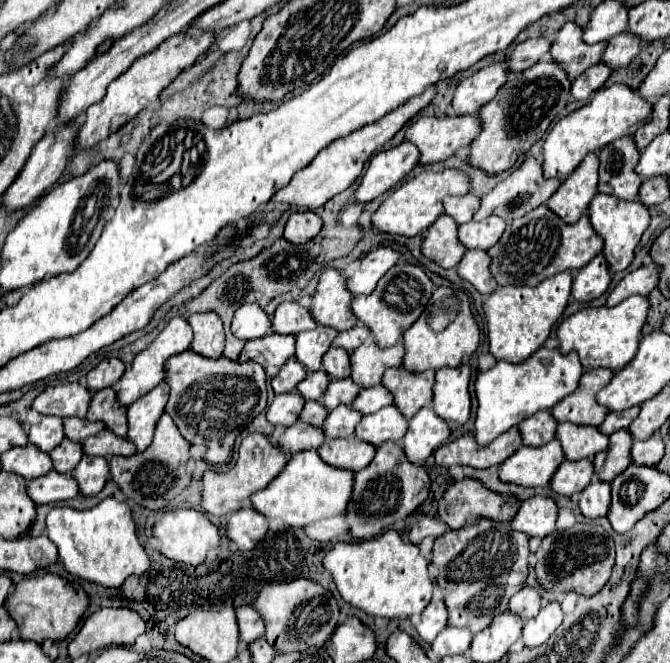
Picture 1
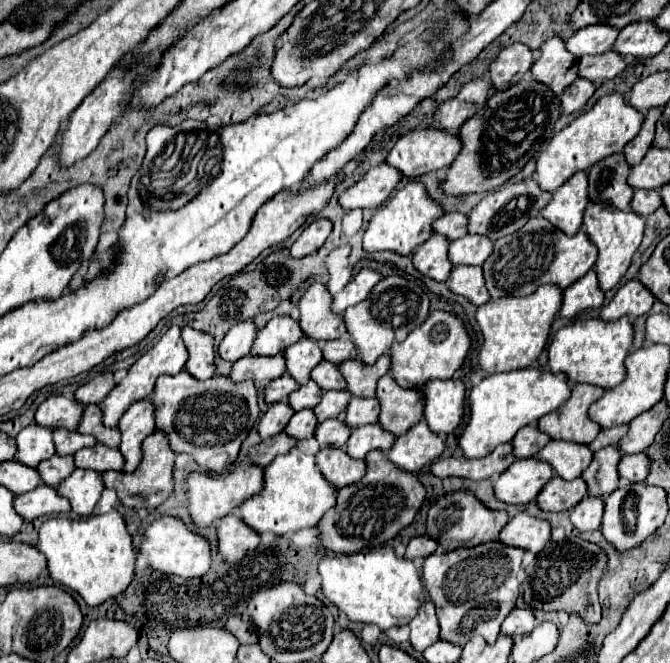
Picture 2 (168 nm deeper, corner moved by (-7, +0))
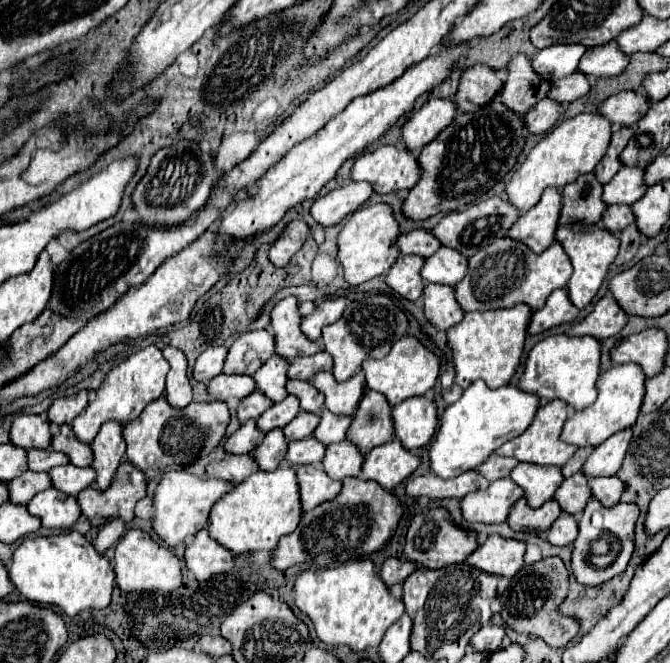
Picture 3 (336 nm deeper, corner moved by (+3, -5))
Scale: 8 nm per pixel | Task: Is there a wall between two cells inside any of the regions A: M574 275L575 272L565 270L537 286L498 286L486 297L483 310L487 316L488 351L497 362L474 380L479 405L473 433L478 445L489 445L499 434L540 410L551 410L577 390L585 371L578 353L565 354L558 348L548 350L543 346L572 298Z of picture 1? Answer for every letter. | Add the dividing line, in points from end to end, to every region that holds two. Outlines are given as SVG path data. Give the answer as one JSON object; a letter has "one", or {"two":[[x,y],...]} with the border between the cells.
{"A":{"two":[[542,347],[539,347],[527,358],[517,362],[497,361]]}}

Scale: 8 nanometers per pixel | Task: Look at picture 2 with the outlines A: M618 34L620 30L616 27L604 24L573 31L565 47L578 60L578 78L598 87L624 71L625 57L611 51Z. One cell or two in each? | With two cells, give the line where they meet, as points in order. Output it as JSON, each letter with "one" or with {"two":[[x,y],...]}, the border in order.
{"A":{"two":[[610,51],[588,54],[577,59]]}}

